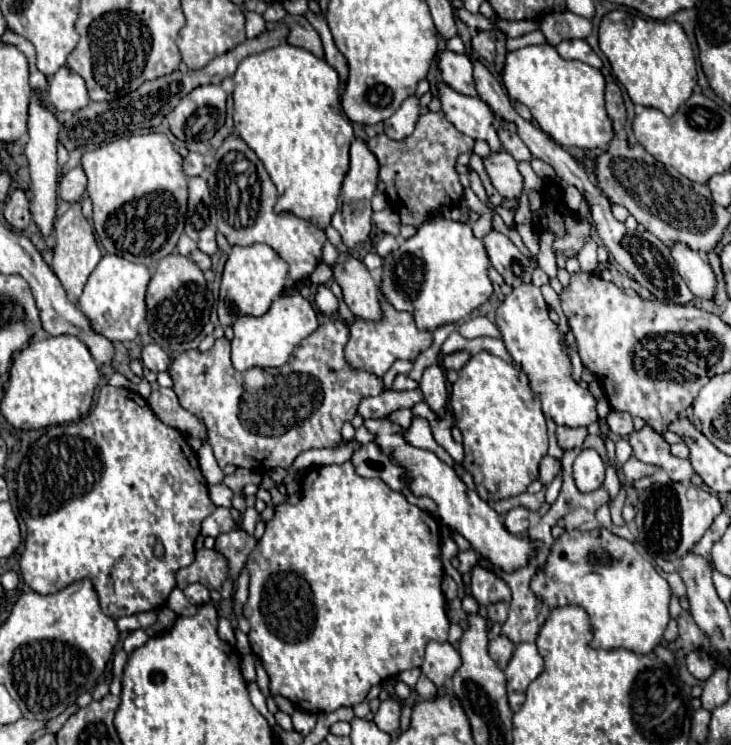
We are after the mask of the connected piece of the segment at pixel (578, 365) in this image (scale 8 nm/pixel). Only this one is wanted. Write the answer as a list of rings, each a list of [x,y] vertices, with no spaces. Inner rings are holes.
[[[567,342],[565,347],[572,361],[572,377],[575,381],[578,382],[581,380],[581,374],[584,369],[584,366],[578,353],[575,350],[573,350]]]

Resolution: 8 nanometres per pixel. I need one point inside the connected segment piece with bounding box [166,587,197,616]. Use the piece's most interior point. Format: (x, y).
(176, 601)

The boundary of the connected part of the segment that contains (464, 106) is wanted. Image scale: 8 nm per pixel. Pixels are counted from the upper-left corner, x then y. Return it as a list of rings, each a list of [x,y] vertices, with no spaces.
[[[438,83],[438,99],[442,103],[442,113],[460,133],[488,141],[492,151],[502,149],[494,129],[494,113],[482,99],[458,93],[446,83]]]

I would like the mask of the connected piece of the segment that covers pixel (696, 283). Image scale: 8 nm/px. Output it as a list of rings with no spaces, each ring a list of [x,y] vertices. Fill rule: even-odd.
[[[672,245],[670,247],[672,259],[676,263],[676,269],[680,273],[680,277],[686,281],[686,285],[690,287],[690,291],[698,297],[704,299],[714,299],[714,273],[708,265],[708,261],[704,259],[702,253],[696,253],[694,249],[688,249],[688,245]]]

